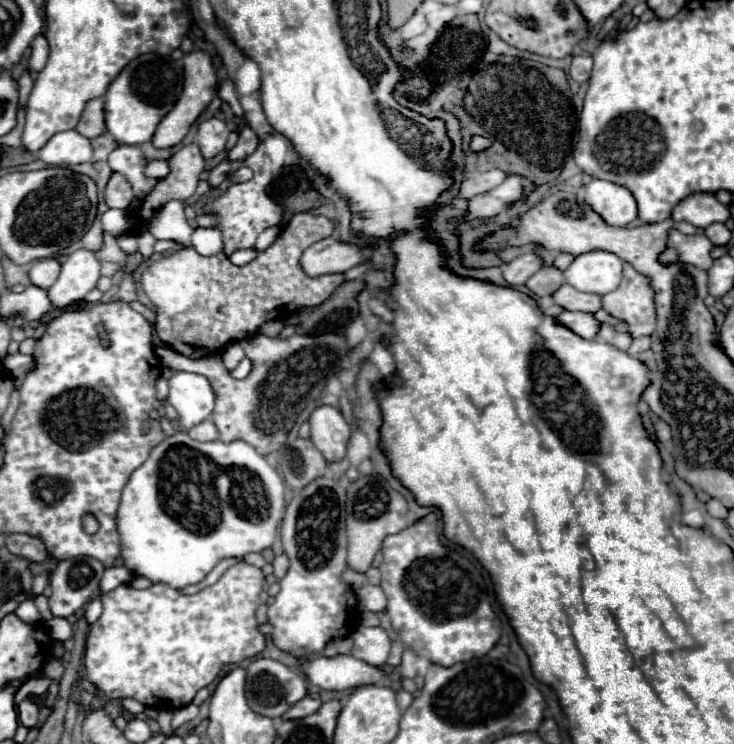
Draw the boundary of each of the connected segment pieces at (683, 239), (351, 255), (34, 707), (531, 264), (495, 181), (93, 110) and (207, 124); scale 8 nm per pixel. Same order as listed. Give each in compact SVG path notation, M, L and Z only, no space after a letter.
M670 230L668 248L662 252L660 262L662 264L686 262L686 264L694 264L702 270L708 270L714 262L712 256L710 256L712 248L714 248L714 244L704 234L686 236L678 230Z
M334 238L318 240L308 246L300 258L300 266L308 276L324 276L324 274L344 274L352 266L360 264L372 254L368 248L358 248L354 244L342 244Z
M44 692L42 696L38 696L38 702L34 702L34 700L26 698L26 700L22 700L22 702L18 704L20 722L22 722L24 726L34 726L34 724L38 722L38 712L40 712L40 708L42 708L42 704L44 704L46 696L48 696L48 694Z
M536 252L522 254L504 266L504 278L510 286L524 284L532 274L542 268L542 258Z
M488 170L488 172L476 172L474 178L468 178L464 184L462 184L462 190L460 194L464 198L472 198L472 196L478 196L482 192L488 192L492 188L496 188L498 184L502 184L506 178L506 174L502 170Z
M92 98L86 104L86 108L80 116L80 122L76 126L76 132L80 132L86 138L96 138L96 136L106 132L106 126L104 126L104 98Z
M208 118L208 120L200 122L196 142L200 146L202 156L206 160L210 160L210 158L218 156L220 152L224 152L228 134L230 134L230 130L226 128L224 120L220 120L220 118Z

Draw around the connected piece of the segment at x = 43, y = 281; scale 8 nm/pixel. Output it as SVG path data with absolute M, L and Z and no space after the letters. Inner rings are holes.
M56 258L36 260L30 268L30 282L40 288L50 288L60 274L60 262Z

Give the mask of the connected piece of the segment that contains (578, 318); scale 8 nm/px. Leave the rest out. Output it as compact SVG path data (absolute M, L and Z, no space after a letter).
M564 312L558 316L558 320L570 330L574 330L578 336L588 340L594 340L600 330L600 322L590 312Z

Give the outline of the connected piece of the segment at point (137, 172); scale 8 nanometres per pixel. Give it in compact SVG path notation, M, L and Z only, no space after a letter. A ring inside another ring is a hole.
M120 146L110 154L108 162L114 172L120 172L132 184L134 198L128 210L134 212L140 206L140 200L144 200L144 196L148 196L148 192L152 192L152 188L156 186L156 178L144 176L144 168L146 168L144 154L140 152L138 146Z

